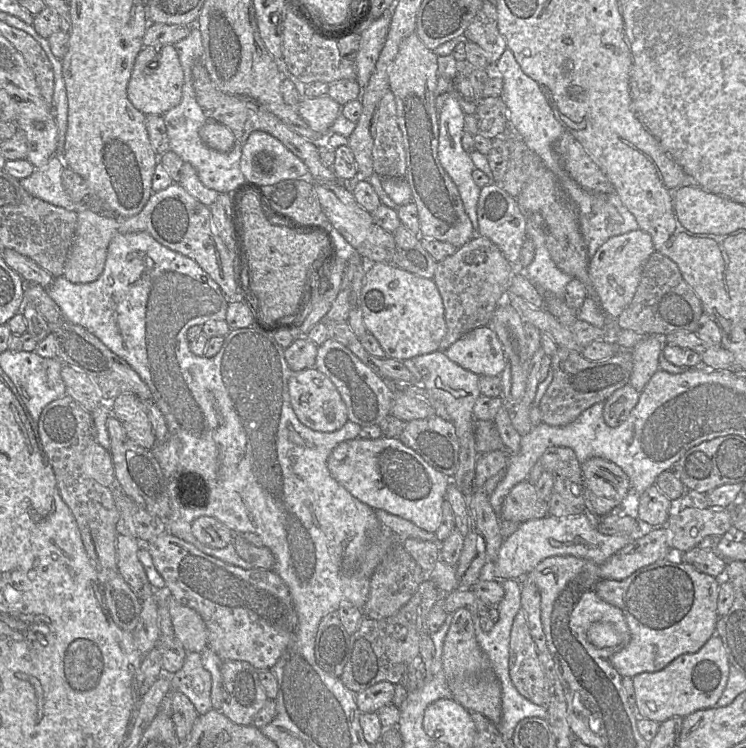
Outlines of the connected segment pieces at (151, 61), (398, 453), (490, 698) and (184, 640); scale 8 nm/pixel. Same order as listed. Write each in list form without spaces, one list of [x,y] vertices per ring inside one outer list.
[[[173,44],[144,46],[138,54],[127,93],[133,106],[146,115],[164,115],[177,106],[182,99],[184,71],[178,52]]]
[[[399,438],[342,441],[331,452],[327,466],[332,476],[355,498],[373,509],[382,509],[435,533],[441,524],[442,504],[450,478],[433,469]]]
[[[459,608],[451,614],[452,622],[444,640],[442,664],[453,699],[470,712],[478,712],[495,724],[501,719],[501,684],[475,635],[472,613]]]
[[[166,594],[174,637],[186,652],[201,653],[208,647],[207,630],[201,616]]]

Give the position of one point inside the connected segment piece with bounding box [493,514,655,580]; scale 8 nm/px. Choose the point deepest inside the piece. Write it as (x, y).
(536, 539)

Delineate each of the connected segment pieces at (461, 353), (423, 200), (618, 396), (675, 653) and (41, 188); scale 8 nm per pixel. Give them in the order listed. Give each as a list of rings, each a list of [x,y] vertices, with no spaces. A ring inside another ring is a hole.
[[[489,326],[470,331],[444,353],[450,360],[478,376],[500,376],[507,364],[502,345]]]
[[[416,33],[405,38],[388,68],[389,90],[396,103],[397,123],[403,137],[406,171],[412,201],[419,216],[420,237],[434,238],[460,248],[470,241],[476,232],[464,210],[458,189],[442,167],[438,156],[439,122],[435,107],[437,86],[437,55],[429,50]]]
[[[627,384],[616,390],[604,404],[603,418],[610,427],[617,427],[629,416],[639,401],[640,393]]]
[[[677,552],[669,554],[652,564],[636,570],[623,580],[600,579],[596,585],[596,593],[602,600],[622,610],[630,631],[628,643],[610,657],[611,665],[622,677],[633,678],[643,672],[662,670],[675,658],[686,653],[697,652],[715,633],[717,614],[717,599],[720,579],[697,570],[691,564],[676,556]]]
[[[54,155],[45,166],[36,168],[30,176],[20,180],[20,183],[30,195],[55,206],[77,212],[79,207],[90,207],[95,212],[102,212],[103,209],[98,205],[80,205],[72,201],[62,184],[64,168],[62,158]]]

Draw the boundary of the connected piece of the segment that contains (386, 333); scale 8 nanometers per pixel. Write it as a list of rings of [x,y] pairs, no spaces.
[[[390,262],[368,263],[361,290],[362,320],[387,357],[404,361],[440,349],[446,334],[444,305],[433,279],[420,277]]]

